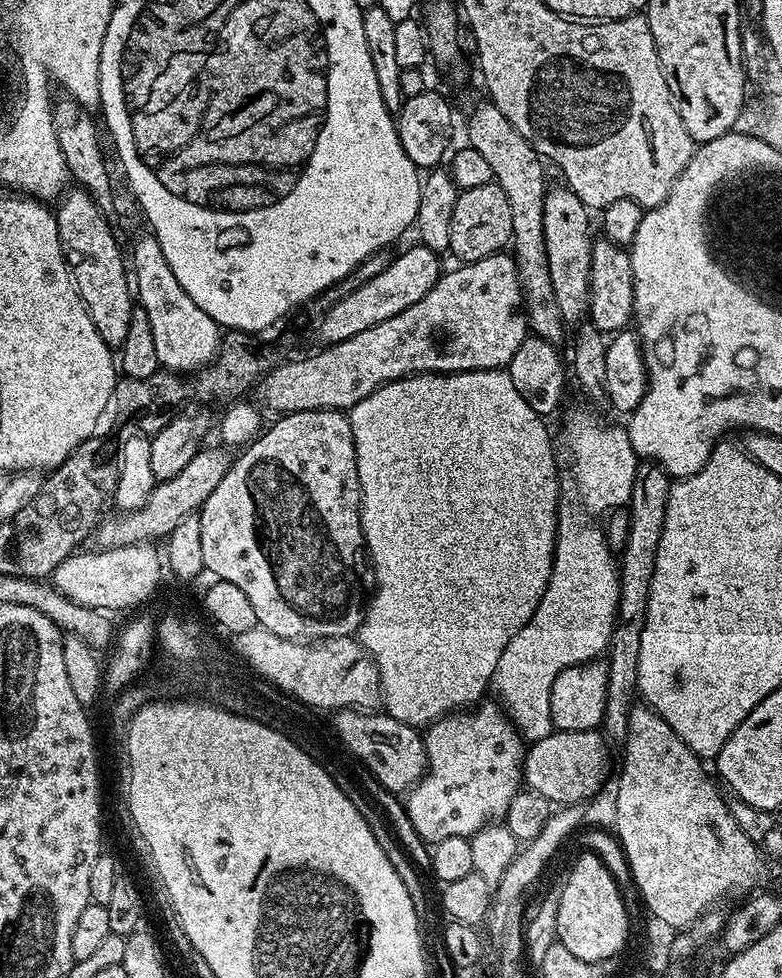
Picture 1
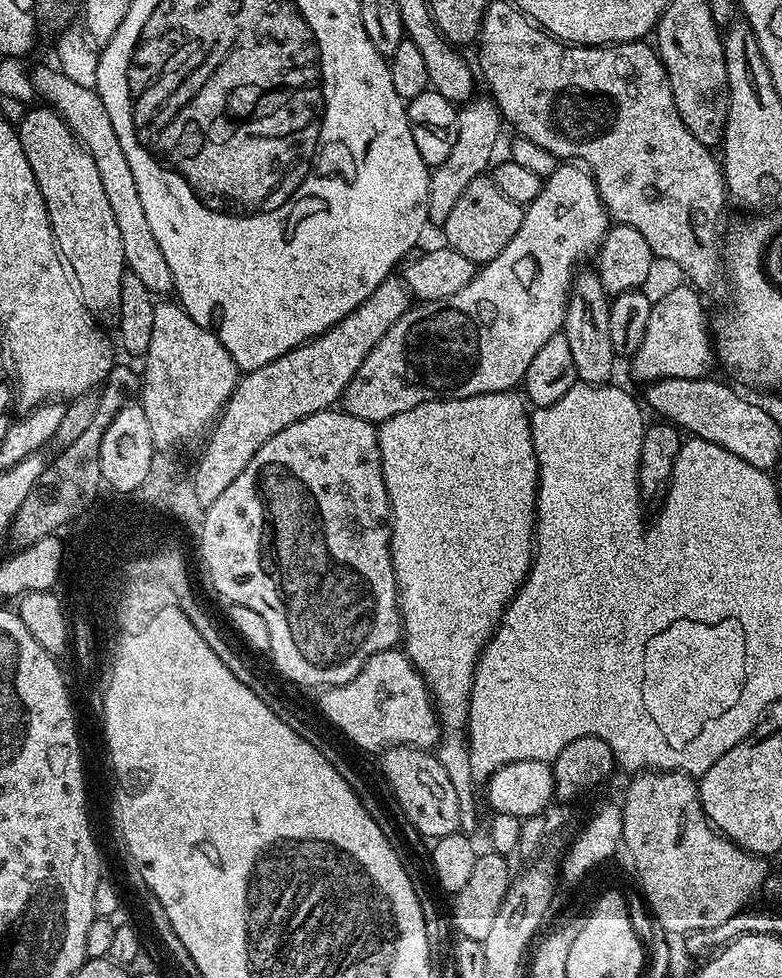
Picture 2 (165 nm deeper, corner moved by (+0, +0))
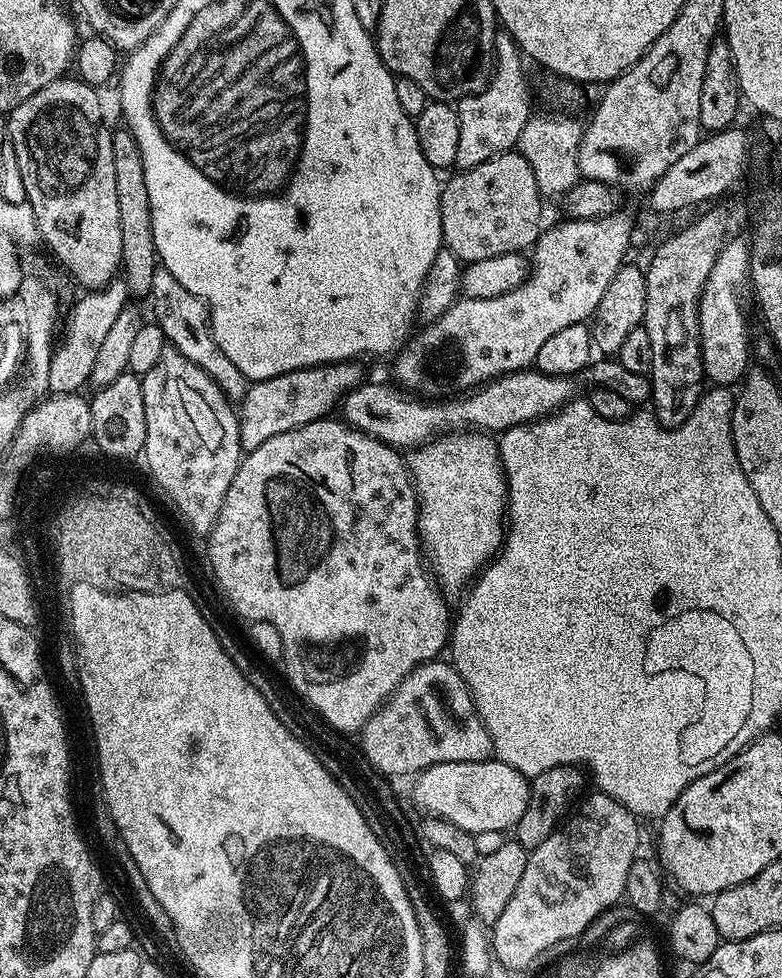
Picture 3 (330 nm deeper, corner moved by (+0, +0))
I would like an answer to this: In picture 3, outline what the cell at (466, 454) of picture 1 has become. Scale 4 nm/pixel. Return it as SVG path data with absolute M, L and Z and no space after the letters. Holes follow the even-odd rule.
M466 434L451 437L452 452L440 456L438 451L426 448L420 452L422 454L416 460L416 468L414 464L414 483L418 497L418 531L422 537L423 547L430 557L435 579L449 593L458 591L460 587L463 589L481 571L482 566L500 551L506 535L508 485L504 482L504 470L500 467L497 445L493 441L491 444L487 440L489 437L484 434L462 435Z

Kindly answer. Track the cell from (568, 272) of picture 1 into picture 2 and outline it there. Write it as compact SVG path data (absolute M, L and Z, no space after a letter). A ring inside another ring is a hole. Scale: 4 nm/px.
M577 271L572 277L572 289L568 292L568 305L564 315L564 326L562 329L566 343L574 357L577 381L586 384L606 384L613 379L612 371L616 368L618 357L614 346L610 342L610 297L602 286L599 275L595 271Z

